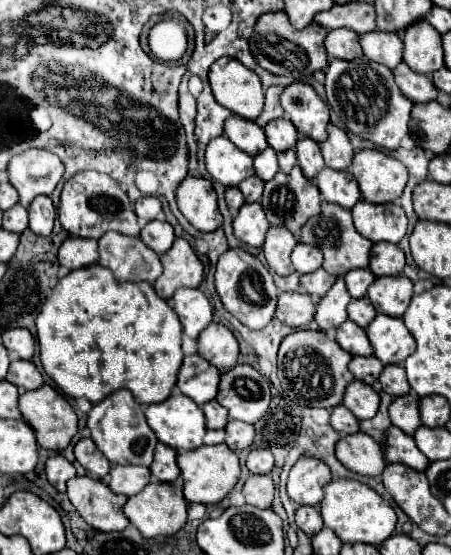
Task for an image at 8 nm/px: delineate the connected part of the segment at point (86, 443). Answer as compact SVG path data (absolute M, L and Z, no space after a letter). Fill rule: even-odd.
M90 438L78 440L78 444L74 446L74 454L76 454L76 460L80 462L80 466L86 468L96 478L108 476L110 462L106 460L106 456L96 448L96 444Z

